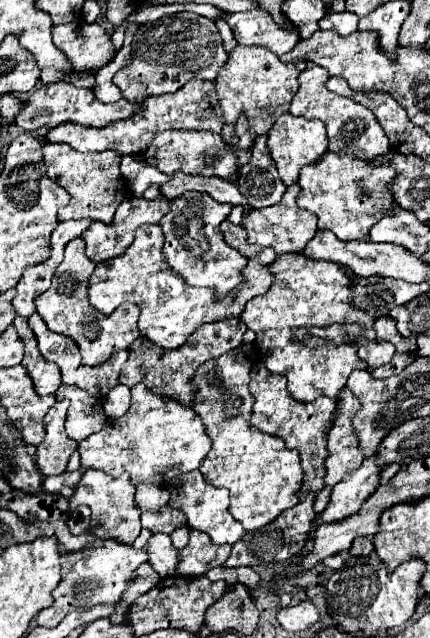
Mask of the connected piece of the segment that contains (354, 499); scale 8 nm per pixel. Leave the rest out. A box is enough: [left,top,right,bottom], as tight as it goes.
[319,455,381,523]

